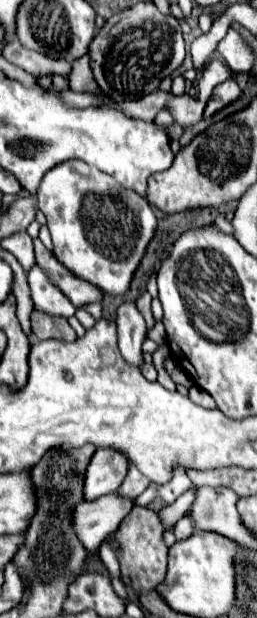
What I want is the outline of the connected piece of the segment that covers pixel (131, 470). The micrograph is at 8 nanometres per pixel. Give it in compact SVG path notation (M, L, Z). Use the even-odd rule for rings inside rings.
M130 465L130 467L128 467L128 475L126 475L124 483L118 487L116 493L118 493L120 497L134 499L134 497L138 497L138 495L148 487L148 485L150 485L148 477L140 475L140 471L138 471L134 465Z

